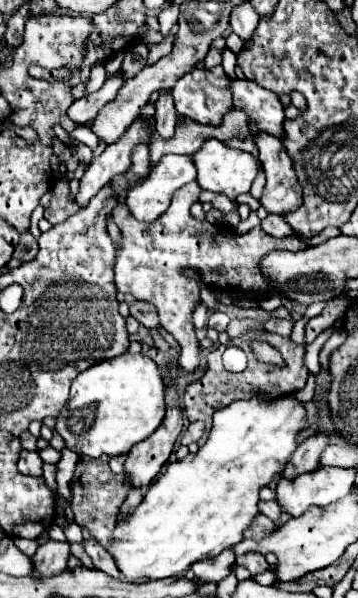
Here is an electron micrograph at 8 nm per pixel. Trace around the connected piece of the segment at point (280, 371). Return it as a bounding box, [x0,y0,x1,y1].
[184,336,308,430]

